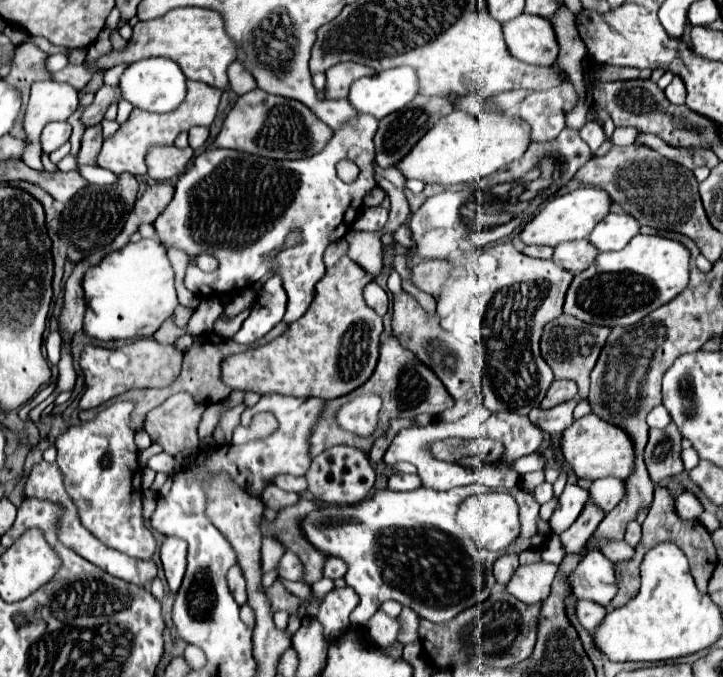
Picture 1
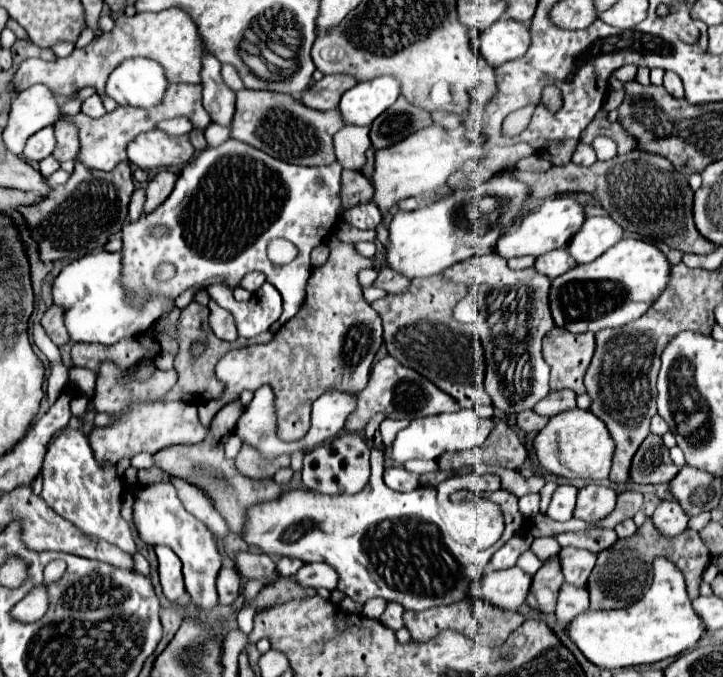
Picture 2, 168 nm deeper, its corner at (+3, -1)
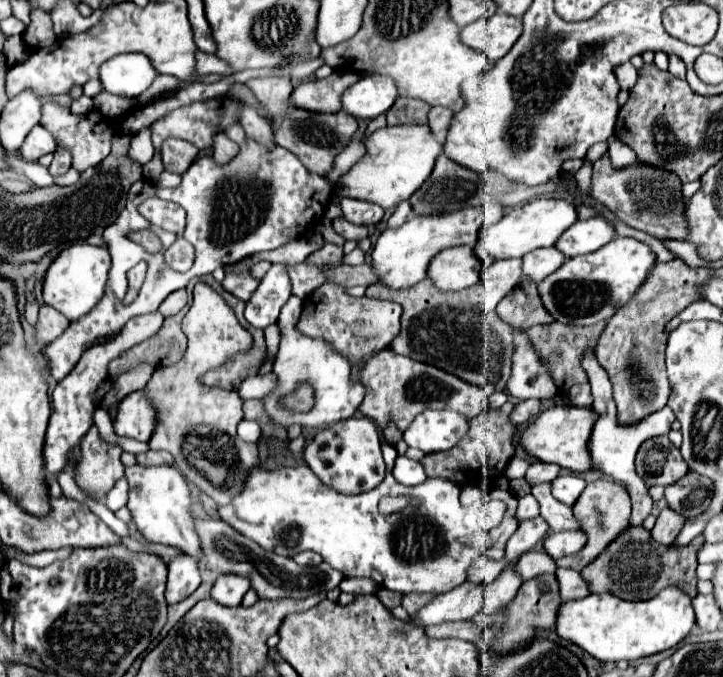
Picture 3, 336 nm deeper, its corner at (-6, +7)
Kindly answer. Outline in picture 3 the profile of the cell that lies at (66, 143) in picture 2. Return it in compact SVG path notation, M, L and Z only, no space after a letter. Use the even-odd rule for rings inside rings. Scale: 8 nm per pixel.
M57 149L57 151L55 151L55 159L53 159L53 163L49 165L49 173L51 173L53 177L65 175L65 173L69 171L69 167L71 167L71 155L69 155L69 151Z

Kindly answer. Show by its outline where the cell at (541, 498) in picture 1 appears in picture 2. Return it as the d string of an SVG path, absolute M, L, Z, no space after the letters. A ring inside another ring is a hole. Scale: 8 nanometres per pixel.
M530 493L530 495L520 497L518 505L520 505L522 515L526 515L526 517L538 515L538 511L540 511L540 493Z

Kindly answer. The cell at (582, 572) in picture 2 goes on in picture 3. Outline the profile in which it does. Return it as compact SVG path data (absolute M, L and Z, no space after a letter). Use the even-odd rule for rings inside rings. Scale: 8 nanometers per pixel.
M571 531L571 533L551 533L543 541L543 551L549 557L559 559L563 555L579 553L583 549L585 541L587 541L587 537L583 533L579 533L579 531Z

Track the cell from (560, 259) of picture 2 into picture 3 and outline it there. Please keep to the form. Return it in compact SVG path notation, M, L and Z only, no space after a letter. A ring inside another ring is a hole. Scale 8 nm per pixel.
M547 247L547 249L535 249L531 253L527 253L523 257L523 275L533 281L539 283L543 281L547 275L551 275L553 271L559 269L559 265L563 265L565 257L563 253L559 253L555 247Z

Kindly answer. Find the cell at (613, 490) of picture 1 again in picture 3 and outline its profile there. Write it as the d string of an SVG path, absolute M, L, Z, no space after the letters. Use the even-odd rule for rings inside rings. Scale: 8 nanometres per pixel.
M599 479L599 481L589 483L583 489L583 493L579 495L579 499L573 505L573 513L575 513L579 525L583 525L581 531L587 535L587 543L579 553L563 557L563 559L559 559L559 563L571 563L569 569L581 571L591 561L595 561L595 557L599 557L599 553L609 545L609 541L615 541L615 537L619 537L619 533L623 533L623 529L629 527L631 501L629 501L627 491L621 483L615 483L615 481L609 481L609 479Z

